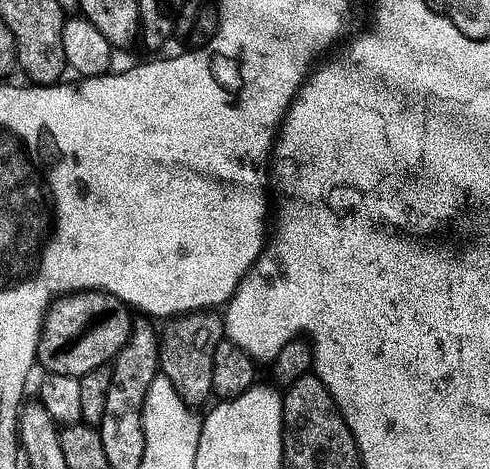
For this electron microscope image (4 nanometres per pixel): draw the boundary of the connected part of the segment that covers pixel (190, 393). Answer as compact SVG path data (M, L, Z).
M212 309L178 316L166 327L166 331L163 331L166 341L160 350L162 374L173 382L182 398L192 406L212 398L213 357L226 340L226 318L218 310Z

